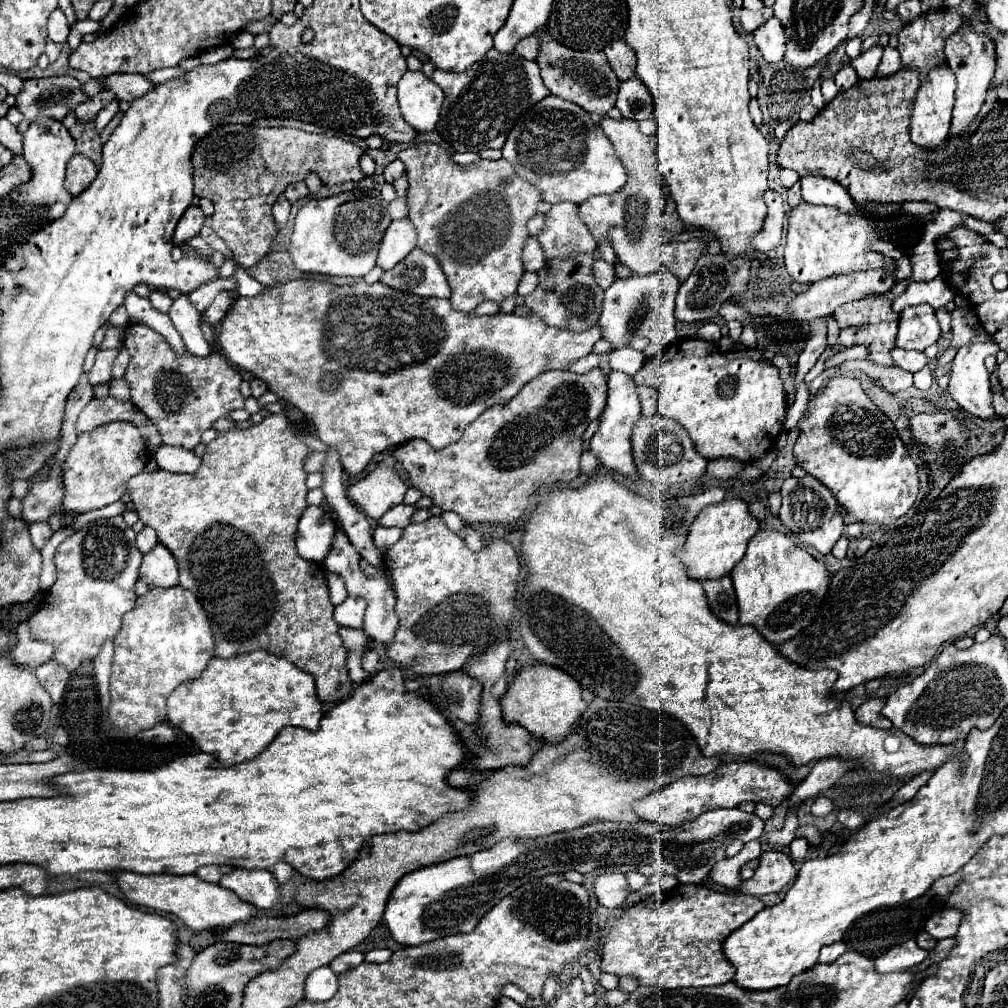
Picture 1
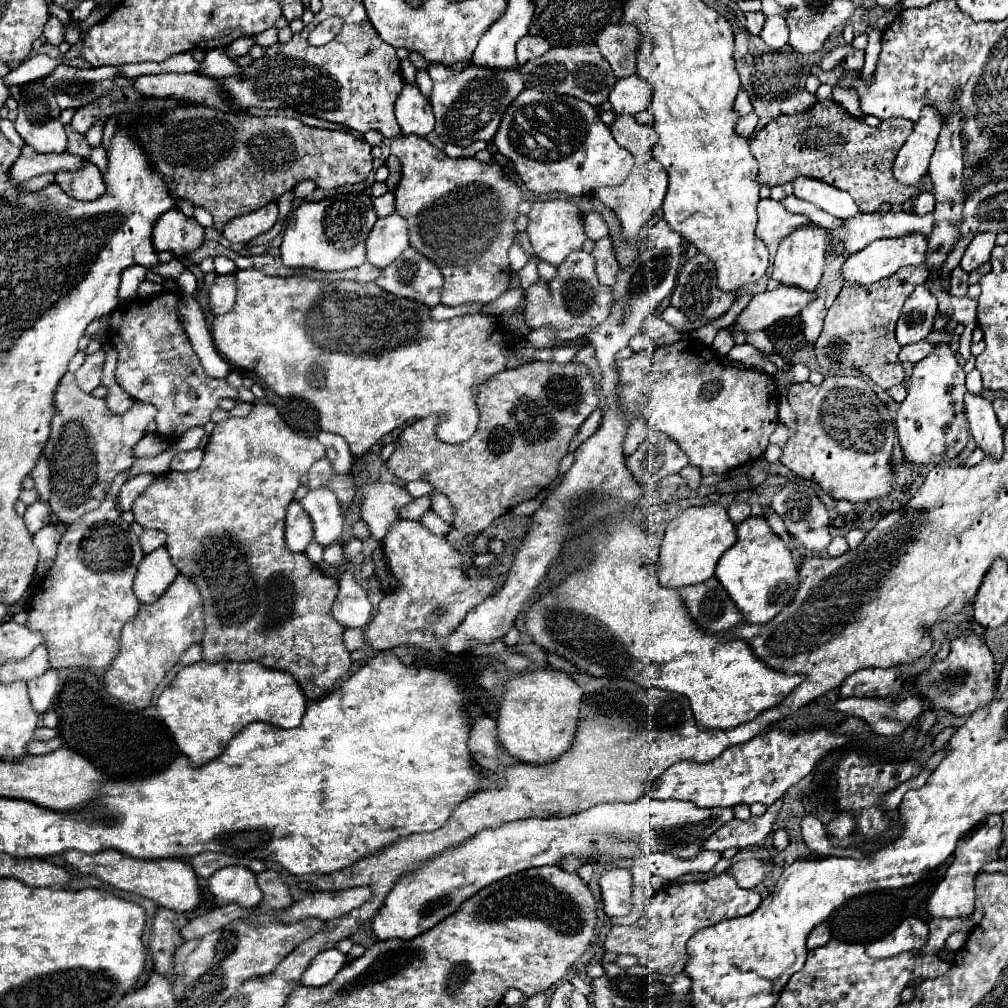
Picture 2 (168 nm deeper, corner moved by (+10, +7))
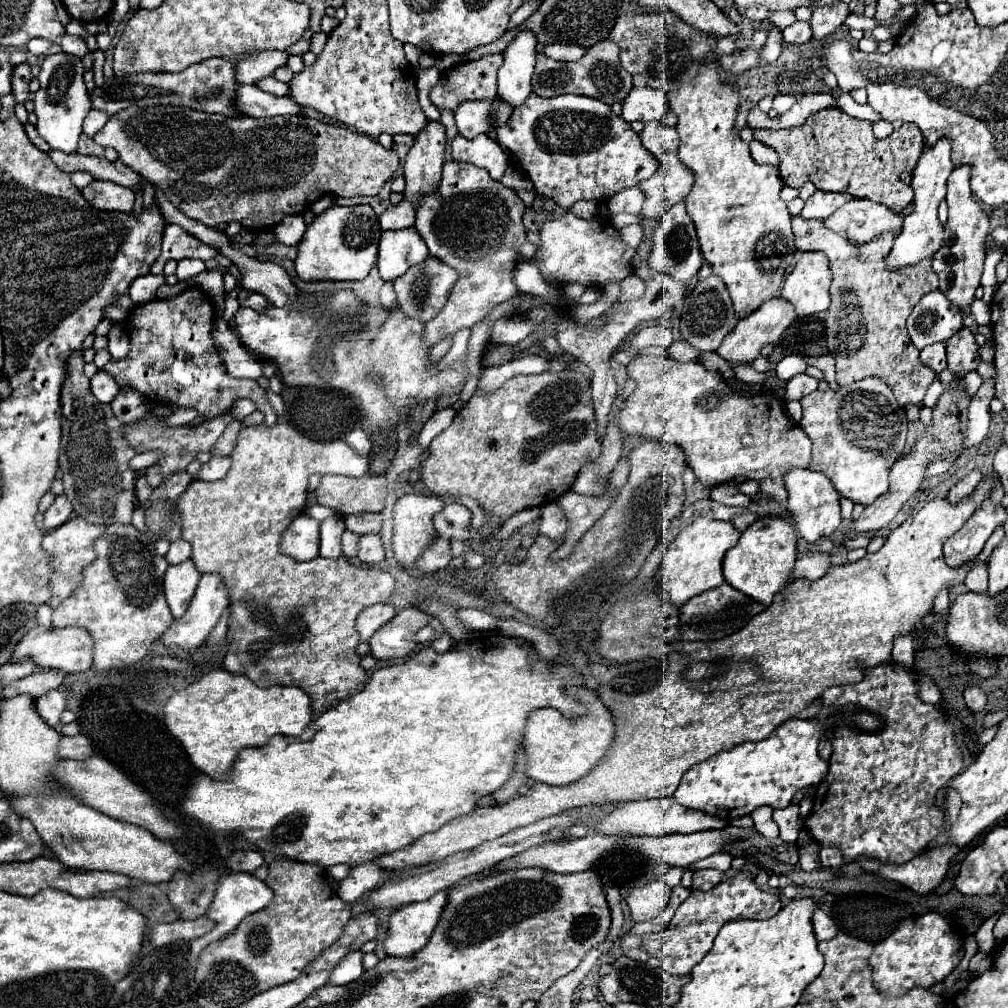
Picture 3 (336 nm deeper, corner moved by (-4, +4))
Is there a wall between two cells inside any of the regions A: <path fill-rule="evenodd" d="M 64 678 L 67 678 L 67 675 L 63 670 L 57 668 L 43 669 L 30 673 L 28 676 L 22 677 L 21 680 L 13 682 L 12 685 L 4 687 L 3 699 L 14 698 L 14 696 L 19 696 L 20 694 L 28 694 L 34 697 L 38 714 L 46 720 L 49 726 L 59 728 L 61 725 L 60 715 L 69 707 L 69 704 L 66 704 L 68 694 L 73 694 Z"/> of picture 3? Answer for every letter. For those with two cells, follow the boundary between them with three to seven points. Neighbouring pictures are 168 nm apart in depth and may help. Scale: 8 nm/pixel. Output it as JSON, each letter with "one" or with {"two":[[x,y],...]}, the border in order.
{"A":{"two":[[65,684],[63,683],[54,689],[50,689],[35,699]]}}

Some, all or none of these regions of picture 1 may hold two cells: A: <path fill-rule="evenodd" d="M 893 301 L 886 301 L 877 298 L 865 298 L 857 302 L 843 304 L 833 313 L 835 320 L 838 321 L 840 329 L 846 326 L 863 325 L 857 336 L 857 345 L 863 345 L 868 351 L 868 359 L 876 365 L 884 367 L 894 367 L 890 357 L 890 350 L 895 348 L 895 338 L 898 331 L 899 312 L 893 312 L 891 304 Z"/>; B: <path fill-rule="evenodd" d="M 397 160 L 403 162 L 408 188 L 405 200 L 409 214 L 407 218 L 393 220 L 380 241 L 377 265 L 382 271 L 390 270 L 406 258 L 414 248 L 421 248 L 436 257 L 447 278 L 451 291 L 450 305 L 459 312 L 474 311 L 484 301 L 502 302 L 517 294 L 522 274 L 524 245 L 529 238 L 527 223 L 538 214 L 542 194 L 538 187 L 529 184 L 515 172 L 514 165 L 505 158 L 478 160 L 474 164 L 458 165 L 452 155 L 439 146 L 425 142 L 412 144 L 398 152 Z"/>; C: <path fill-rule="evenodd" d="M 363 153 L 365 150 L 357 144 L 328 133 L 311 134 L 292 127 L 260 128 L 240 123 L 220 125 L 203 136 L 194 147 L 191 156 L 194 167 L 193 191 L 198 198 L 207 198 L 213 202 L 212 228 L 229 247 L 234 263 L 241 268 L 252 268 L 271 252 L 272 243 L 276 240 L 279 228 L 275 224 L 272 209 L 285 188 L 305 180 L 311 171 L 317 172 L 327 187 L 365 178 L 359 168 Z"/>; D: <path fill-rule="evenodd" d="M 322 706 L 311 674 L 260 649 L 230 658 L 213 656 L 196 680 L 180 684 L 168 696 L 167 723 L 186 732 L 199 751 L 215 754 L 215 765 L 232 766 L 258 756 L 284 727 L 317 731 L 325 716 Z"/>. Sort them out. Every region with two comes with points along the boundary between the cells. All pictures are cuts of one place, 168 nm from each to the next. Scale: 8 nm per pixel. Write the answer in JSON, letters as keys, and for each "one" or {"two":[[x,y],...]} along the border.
{"A":"one","B":{"two":[[408,217],[415,228],[417,247]]},"C":"one","D":"one"}

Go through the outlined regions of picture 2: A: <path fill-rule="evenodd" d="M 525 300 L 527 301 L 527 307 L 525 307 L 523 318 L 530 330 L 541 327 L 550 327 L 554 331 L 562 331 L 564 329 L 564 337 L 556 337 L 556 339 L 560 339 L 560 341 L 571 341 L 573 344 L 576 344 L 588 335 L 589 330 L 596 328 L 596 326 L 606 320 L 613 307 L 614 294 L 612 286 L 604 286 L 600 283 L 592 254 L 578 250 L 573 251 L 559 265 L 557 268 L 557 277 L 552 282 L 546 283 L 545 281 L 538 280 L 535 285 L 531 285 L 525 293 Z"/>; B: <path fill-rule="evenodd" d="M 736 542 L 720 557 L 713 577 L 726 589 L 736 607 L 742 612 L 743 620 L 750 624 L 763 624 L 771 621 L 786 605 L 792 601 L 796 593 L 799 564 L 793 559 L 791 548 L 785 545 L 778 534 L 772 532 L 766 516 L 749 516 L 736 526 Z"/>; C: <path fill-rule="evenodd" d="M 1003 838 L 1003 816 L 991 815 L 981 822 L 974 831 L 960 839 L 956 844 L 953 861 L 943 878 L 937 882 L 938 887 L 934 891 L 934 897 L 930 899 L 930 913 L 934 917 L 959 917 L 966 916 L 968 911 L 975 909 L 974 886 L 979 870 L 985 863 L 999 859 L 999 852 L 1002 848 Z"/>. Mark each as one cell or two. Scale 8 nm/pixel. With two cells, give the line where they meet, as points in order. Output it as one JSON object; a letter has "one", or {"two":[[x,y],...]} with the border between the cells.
{"A":"one","B":"one","C":"one"}

